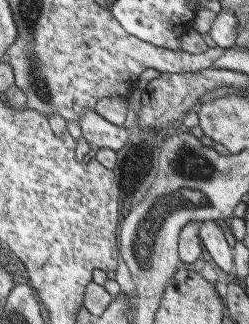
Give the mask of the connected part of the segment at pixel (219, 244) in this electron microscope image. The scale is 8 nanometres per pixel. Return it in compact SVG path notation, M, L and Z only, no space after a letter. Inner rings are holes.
M202 220L199 223L198 238L204 250L209 252L212 260L225 272L233 270L233 250L228 246L222 229L214 220Z

